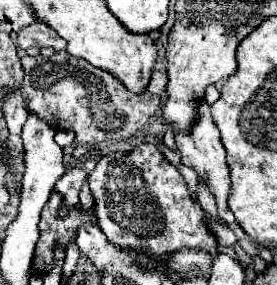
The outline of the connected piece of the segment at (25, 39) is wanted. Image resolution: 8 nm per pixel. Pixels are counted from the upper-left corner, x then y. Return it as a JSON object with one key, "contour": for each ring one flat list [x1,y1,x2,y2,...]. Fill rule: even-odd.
{"contour":[[34,21,32,25,28,25,26,29,22,29,16,35,16,45,20,49,28,49,32,45,36,47,52,47,54,51,64,51,66,43,62,43,62,37,56,35,56,31,50,31,50,27,46,27,44,23]]}

